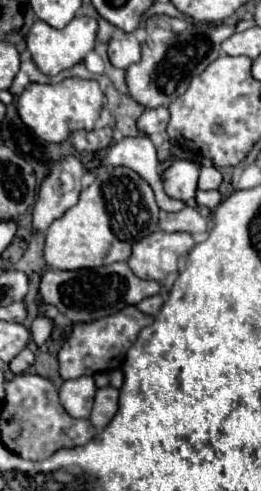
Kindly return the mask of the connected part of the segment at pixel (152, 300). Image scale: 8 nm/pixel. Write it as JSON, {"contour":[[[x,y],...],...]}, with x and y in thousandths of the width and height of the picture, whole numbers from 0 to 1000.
{"contour":[[[582,601],[582,605],[559,605],[552,613],[536,613],[521,625],[529,625],[544,637],[559,637],[559,642],[598,642],[621,621],[628,621],[621,601]]]}

